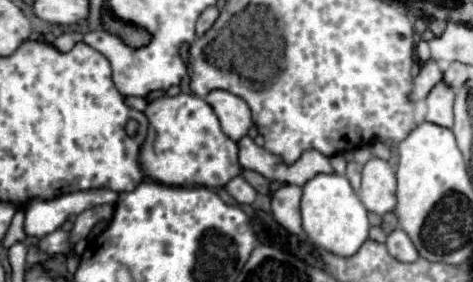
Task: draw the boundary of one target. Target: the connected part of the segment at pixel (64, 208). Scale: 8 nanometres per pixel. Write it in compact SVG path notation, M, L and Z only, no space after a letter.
M88 190L64 194L52 200L32 200L26 206L24 232L42 238L58 230L68 216L76 216L98 204L116 204L118 194L112 190Z

